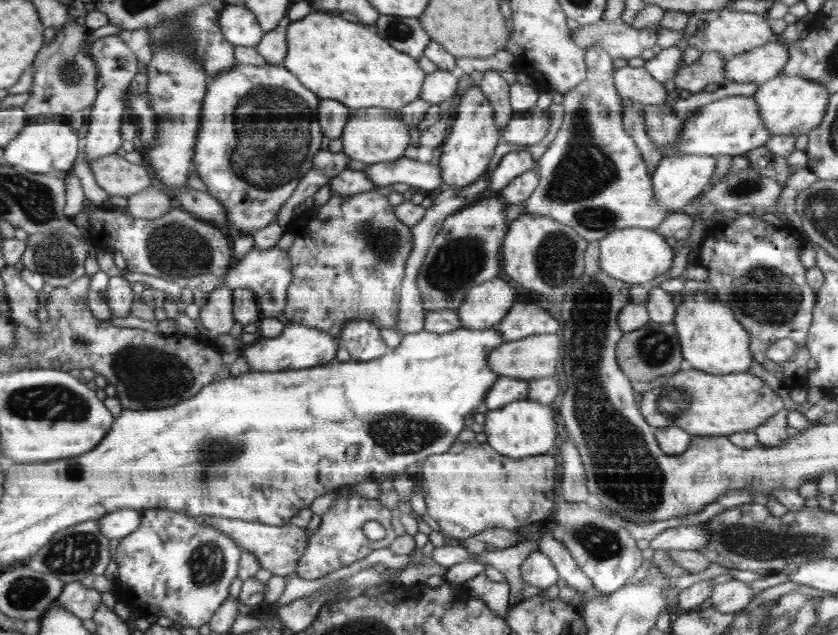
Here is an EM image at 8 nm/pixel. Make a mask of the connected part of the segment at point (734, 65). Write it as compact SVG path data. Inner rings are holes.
M782 37L772 40L747 53L726 60L725 72L728 82L754 82L761 85L782 74L788 62L788 49L782 43Z

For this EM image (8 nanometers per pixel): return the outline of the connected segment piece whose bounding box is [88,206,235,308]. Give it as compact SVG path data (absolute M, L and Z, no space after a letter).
M177 206L165 212L162 216L145 219L134 218L127 212L116 210L89 210L88 220L92 228L92 244L94 244L94 231L99 229L103 232L106 246L111 252L120 252L126 261L129 271L160 277L169 282L175 282L194 293L194 303L204 307L209 300L209 295L224 285L224 278L230 266L234 264L233 247L231 238L225 236L219 229L204 222L194 215Z

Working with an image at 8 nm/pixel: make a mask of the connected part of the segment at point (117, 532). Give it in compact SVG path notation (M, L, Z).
M118 509L113 513L105 514L95 521L95 524L102 535L112 538L121 539L140 526L140 510L138 509Z

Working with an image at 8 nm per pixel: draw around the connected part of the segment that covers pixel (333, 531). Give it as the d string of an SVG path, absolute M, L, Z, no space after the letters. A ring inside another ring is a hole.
M346 486L340 487L336 491L336 500L322 514L319 527L309 537L307 549L302 553L302 557L298 559L294 576L302 578L302 580L318 580L318 578L324 578L330 572L336 572L339 568L356 562L356 560L366 558L374 550L389 548L390 544L397 537L394 533L395 529L390 523L390 511L389 508L383 506L377 499L362 497L356 493L349 493ZM368 520L376 520L376 522L384 526L386 531L385 538L373 542L362 533L362 526Z

